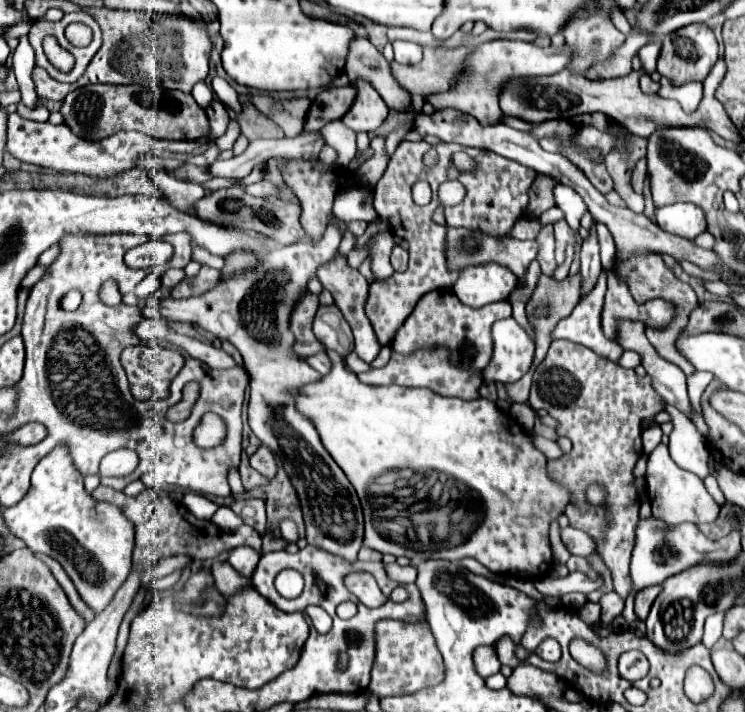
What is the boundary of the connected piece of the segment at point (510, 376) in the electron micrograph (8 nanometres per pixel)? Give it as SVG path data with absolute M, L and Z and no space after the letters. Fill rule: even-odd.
M514 317L500 319L492 325L492 341L494 353L482 371L484 381L512 383L528 373L534 361L534 341Z

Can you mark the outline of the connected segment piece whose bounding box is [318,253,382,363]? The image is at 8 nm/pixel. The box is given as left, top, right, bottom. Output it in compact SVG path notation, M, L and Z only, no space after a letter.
M336 253L332 261L328 261L326 265L320 265L320 267L318 267L318 279L322 281L322 287L332 293L334 303L338 305L338 309L340 309L342 315L344 315L344 319L346 319L348 325L352 327L354 341L356 341L356 349L354 349L354 351L358 353L358 357L364 359L366 363L374 361L382 345L378 343L378 339L376 339L376 335L374 335L374 329L372 329L372 325L370 325L370 319L368 319L366 313L364 313L364 305L366 305L366 301L368 301L368 289L370 289L366 277L360 275L358 269L352 269L342 253Z

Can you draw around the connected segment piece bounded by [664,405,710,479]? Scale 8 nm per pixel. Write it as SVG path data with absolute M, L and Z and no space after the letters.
M666 405L664 411L670 415L673 424L668 444L672 459L682 469L688 469L704 479L708 475L708 455L710 455L706 439L698 433L694 423L676 407Z

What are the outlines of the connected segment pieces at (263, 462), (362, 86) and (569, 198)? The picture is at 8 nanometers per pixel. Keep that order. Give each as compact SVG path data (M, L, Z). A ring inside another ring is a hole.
M260 447L260 451L256 451L256 453L250 457L250 465L252 465L256 471L264 473L268 479L272 479L272 477L276 475L276 461L274 461L274 455L272 455L270 451L262 449L262 447Z
M356 81L354 85L358 87L358 97L350 111L342 117L342 123L354 133L370 135L384 123L388 115L388 105L380 99L380 95L376 95L376 91L372 91L370 83Z
M558 185L554 187L554 197L556 197L556 205L564 211L564 219L568 221L568 225L574 229L576 245L581 246L583 239L579 235L580 219L584 213L588 213L586 203L582 201L582 197L568 185Z

